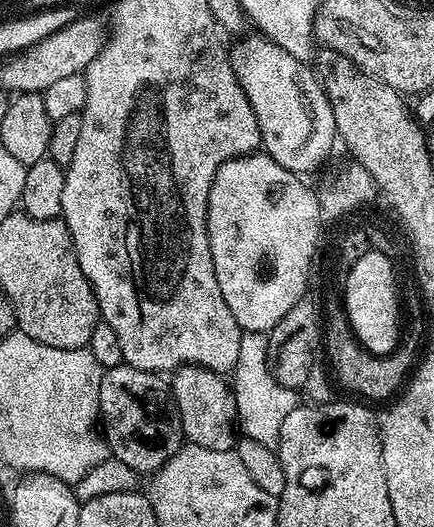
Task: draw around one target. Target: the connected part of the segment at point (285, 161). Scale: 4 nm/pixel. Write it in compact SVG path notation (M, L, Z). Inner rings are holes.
M264 35L243 36L238 46L229 50L230 62L236 79L256 111L260 123L261 148L280 167L299 175L307 175L326 161L338 137L336 119L332 115L330 100L322 90L318 74L283 45L277 45Z

